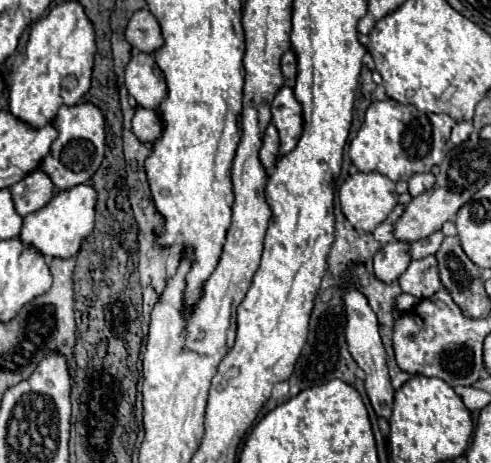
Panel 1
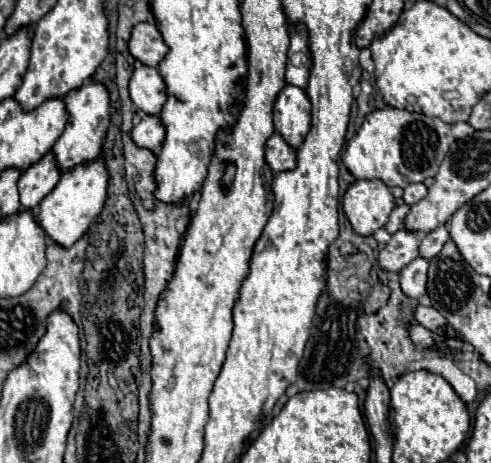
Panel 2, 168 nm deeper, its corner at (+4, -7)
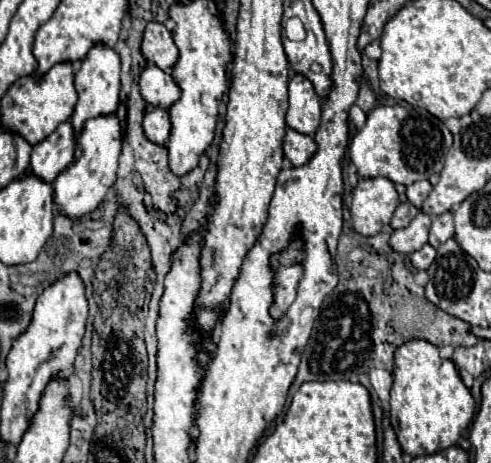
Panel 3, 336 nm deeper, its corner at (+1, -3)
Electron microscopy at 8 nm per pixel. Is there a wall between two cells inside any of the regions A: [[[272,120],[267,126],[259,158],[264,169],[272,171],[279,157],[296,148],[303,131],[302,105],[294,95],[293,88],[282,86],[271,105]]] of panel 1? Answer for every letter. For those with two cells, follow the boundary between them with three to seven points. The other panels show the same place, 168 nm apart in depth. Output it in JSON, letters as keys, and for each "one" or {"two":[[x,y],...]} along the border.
{"A":{"two":[[271,123],[278,135],[279,156]]}}

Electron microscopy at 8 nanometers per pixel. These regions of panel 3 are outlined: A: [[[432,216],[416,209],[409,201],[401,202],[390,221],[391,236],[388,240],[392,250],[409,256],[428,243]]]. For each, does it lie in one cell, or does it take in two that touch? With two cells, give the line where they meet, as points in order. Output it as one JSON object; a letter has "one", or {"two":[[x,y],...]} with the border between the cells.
{"A":{"two":[[418,210],[405,226],[391,231]]}}

